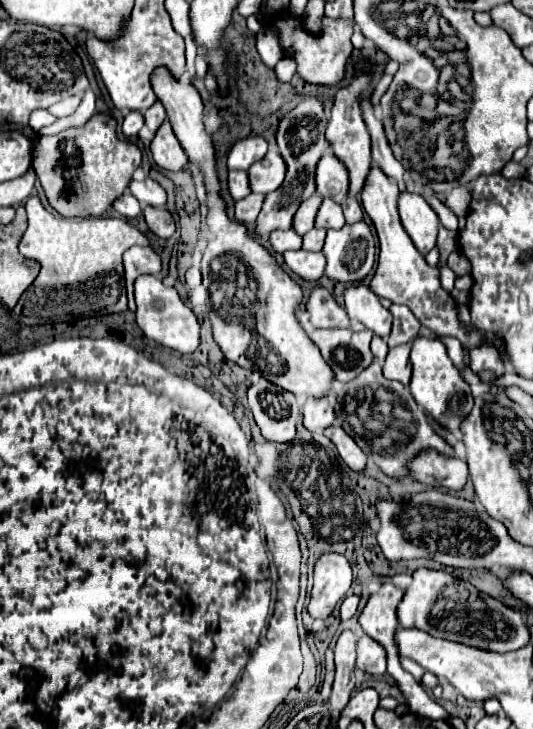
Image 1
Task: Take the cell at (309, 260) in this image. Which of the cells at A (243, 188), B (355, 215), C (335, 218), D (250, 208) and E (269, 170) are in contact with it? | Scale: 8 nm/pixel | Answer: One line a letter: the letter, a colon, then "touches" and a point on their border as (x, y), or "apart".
A: apart
B: apart
C: apart
D: apart
E: apart

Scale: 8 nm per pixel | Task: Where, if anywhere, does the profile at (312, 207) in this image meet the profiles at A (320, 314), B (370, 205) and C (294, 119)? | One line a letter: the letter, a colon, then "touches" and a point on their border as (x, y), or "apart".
A: apart
B: apart
C: touches (299, 206)

